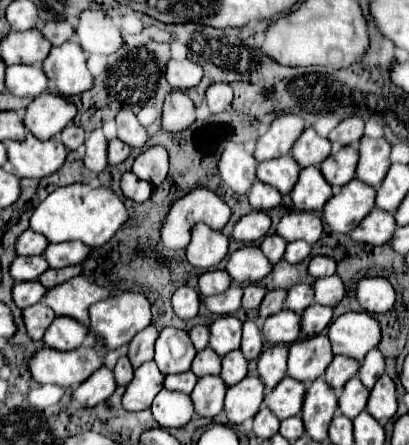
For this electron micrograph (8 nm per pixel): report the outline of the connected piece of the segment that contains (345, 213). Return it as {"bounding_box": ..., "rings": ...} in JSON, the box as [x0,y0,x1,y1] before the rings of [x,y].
{"bounding_box":[324,179,376,233],"rings":[[[352,179],[324,207],[324,219],[336,233],[350,233],[374,209],[376,189]]]}

